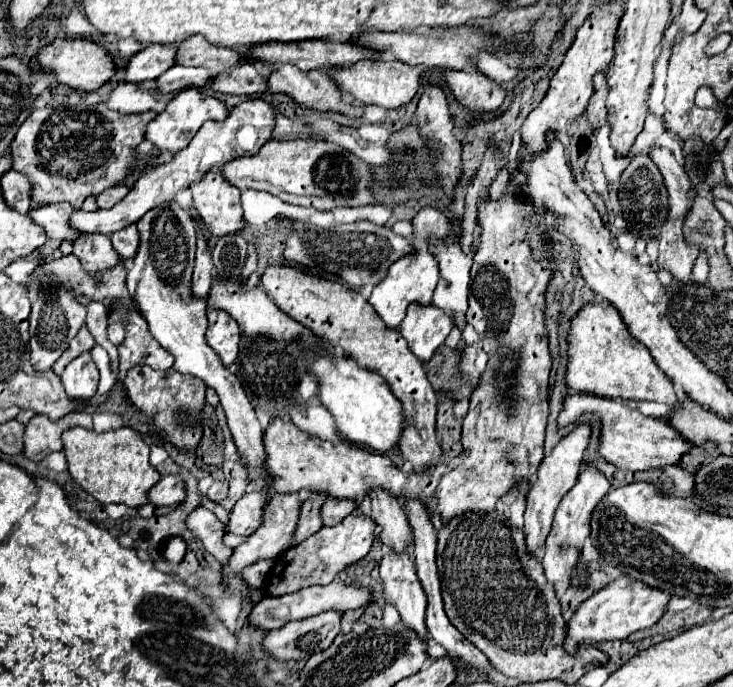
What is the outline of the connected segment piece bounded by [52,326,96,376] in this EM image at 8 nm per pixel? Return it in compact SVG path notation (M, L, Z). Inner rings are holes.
M82 326L82 330L78 332L78 336L70 342L70 348L58 358L58 362L54 364L54 372L56 372L56 376L60 376L62 374L62 370L66 368L66 364L68 362L72 362L76 356L80 356L80 354L84 354L84 352L88 352L92 346L94 346L96 342L94 342L94 338L90 336L90 332L88 332L88 328L86 326Z

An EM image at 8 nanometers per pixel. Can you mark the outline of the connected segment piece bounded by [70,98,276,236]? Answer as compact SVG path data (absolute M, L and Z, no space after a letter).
M254 98L254 100L244 100L242 104L234 106L230 110L230 114L226 116L226 120L218 122L218 120L208 120L198 134L194 136L194 140L190 142L188 148L184 148L182 152L174 154L174 158L170 162L166 162L160 168L148 170L146 174L142 174L132 190L128 192L128 196L118 202L114 208L108 210L94 210L94 212L86 212L86 210L78 210L70 216L70 226L78 232L98 232L98 234L112 234L118 232L134 222L138 222L150 208L160 206L164 202L170 202L176 198L176 194L184 188L188 188L190 182L200 180L208 170L216 170L218 166L222 166L224 162L238 158L238 156L250 156L254 152L258 152L258 148L270 140L272 130L276 124L276 106L262 100L262 98Z

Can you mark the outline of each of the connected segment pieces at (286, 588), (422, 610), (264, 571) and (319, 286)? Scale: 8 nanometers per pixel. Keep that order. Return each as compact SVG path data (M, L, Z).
M350 514L332 528L326 528L326 526L320 528L308 540L292 546L286 554L280 556L282 560L278 560L272 568L272 582L268 582L266 586L266 594L282 596L282 594L290 594L300 588L306 588L306 586L330 584L340 570L362 560L370 552L370 546L374 542L374 536L372 536L374 526L376 526L374 520L364 518L362 514Z
M388 550L380 562L380 578L386 604L394 606L402 622L428 642L426 594L414 572L412 556L394 556L394 552Z
M260 560L248 568L244 568L244 578L246 582L252 586L252 588L262 588L268 574L270 574L270 568L272 568L272 562L268 560Z
M272 264L264 270L260 284L262 284L262 290L276 302L276 306L282 312L286 312L290 318L294 318L308 330L312 330L316 336L326 340L330 346L340 346L346 356L350 356L352 360L358 360L358 364L362 368L380 374L390 384L394 396L398 396L398 400L402 400L402 406L406 408L406 432L402 432L402 444L400 444L402 458L406 462L412 462L414 472L432 470L442 456L442 448L438 446L438 440L434 434L434 430L436 430L436 392L434 392L432 384L428 382L426 370L422 368L420 360L410 352L404 336L396 328L388 328L378 316L374 316L374 308L370 308L368 300L362 300L360 292L346 288L338 280L326 280L326 278L314 276L314 274L306 274L294 266Z

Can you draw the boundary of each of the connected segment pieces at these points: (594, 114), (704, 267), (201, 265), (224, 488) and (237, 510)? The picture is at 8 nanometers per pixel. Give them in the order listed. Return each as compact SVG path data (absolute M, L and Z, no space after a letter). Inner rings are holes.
M606 72L594 74L594 94L592 94L592 98L590 98L588 106L586 106L586 112L584 112L586 118L588 118L588 124L592 128L608 126L608 114L606 114L606 106L604 106L604 102L606 102L606 88L608 88L606 80L608 80Z
M700 252L692 270L692 278L699 284L705 284L709 273L708 257L706 252Z
M198 232L198 252L196 252L196 266L192 274L192 296L194 298L206 298L212 284L212 258L204 252L204 238Z
M214 482L210 488L208 488L208 498L212 500L212 502L222 502L224 498L226 498L226 494L228 494L228 484L226 482Z
M256 490L250 494L244 494L232 508L228 524L224 526L226 532L248 536L258 528L262 522L262 510L268 502L268 490Z

